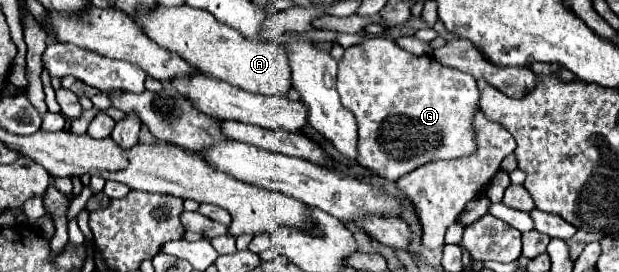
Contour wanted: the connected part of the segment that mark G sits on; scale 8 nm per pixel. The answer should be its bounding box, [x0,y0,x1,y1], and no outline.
[338,36,480,182]

